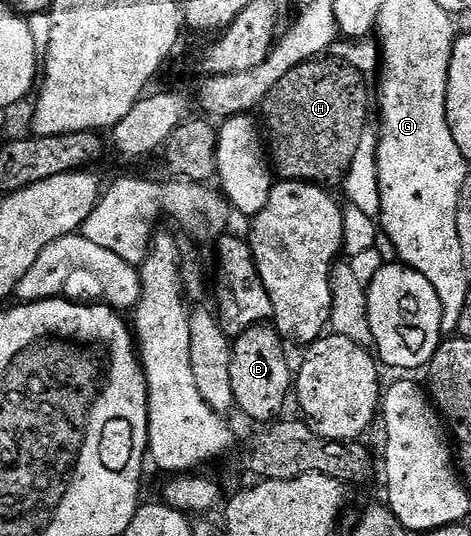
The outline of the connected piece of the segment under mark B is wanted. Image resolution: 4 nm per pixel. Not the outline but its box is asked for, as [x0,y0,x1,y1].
[229,325,293,425]

